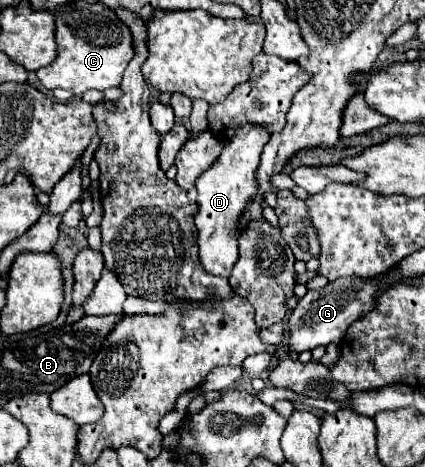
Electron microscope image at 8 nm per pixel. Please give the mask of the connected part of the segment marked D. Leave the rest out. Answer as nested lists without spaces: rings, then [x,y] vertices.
[[[245,124],[237,134],[223,146],[219,158],[197,178],[199,190],[199,212],[195,216],[195,226],[199,230],[199,256],[207,272],[215,276],[229,278],[233,264],[237,262],[237,240],[241,236],[239,216],[247,208],[251,196],[257,192],[255,170],[259,166],[259,156],[263,146],[269,142],[269,132],[257,124]]]

